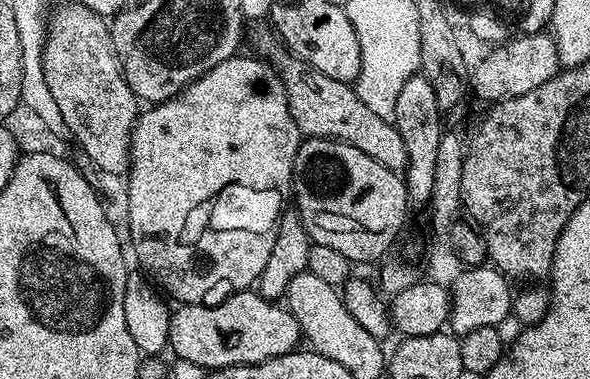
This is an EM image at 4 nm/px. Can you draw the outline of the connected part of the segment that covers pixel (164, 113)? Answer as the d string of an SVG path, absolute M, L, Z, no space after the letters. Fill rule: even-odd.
M237 55L218 63L218 67L214 67L210 72L203 73L195 81L191 81L178 96L145 108L148 110L145 113L143 110L136 118L136 126L132 129L132 159L126 174L126 180L128 180L128 229L133 233L132 245L136 248L137 259L145 265L143 268L146 270L147 276L165 294L172 290L172 281L168 281L168 237L172 237L172 229L180 229L180 221L184 221L184 213L188 213L188 209L192 209L192 205L196 205L196 201L200 201L200 197L219 198L219 193L227 185L232 184L241 185L241 190L244 191L281 191L280 189L288 191L292 188L292 168L294 159L298 155L302 134L298 131L294 121L288 121L288 117L284 117L284 108L287 107L288 101L280 101L280 93L276 93L276 85L272 85L272 81L260 81L260 77L268 77L268 73L264 73L264 69L260 69L260 62L252 65L252 55ZM256 85L268 85L268 97L264 97L264 93L256 93Z

